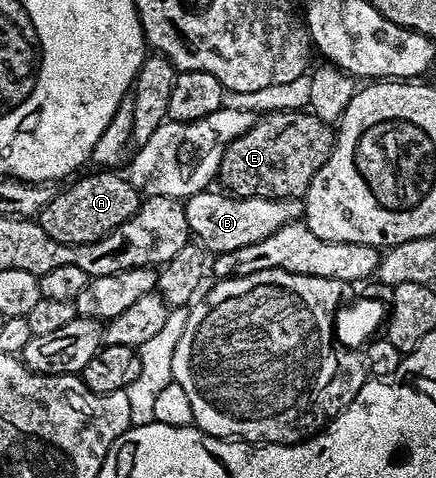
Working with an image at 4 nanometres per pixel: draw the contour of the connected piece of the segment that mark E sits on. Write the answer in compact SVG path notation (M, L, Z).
M277 110L256 117L253 128L225 148L225 156L221 156L221 168L218 181L224 182L226 193L237 198L293 198L302 199L307 193L309 184L317 172L321 172L321 164L329 160L335 147L336 131L326 122L322 122L315 114L302 110Z

